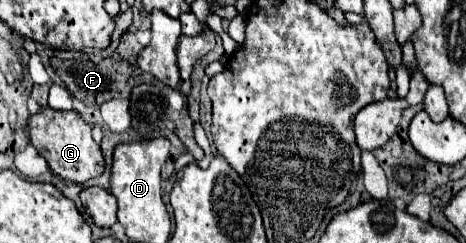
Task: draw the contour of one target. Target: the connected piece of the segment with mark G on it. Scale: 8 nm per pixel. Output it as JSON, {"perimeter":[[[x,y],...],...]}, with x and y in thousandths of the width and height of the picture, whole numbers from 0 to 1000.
{"perimeter":[[[94,444],[86,469],[69,477],[60,502],[64,584],[82,617],[82,634],[103,667],[107,700],[137,741],[155,741],[163,757],[180,757],[193,733],[206,733],[223,708],[223,634],[215,593],[197,568],[197,527],[172,486],[163,461],[129,461],[112,444]]]}

